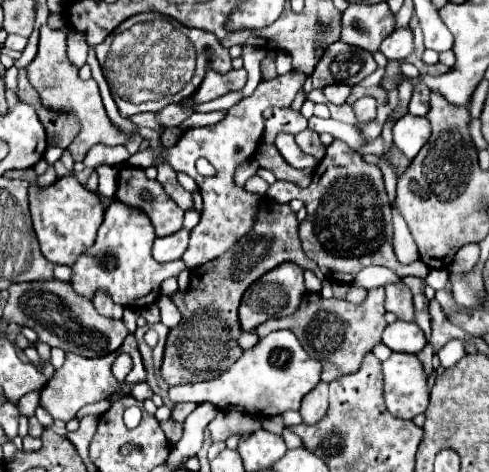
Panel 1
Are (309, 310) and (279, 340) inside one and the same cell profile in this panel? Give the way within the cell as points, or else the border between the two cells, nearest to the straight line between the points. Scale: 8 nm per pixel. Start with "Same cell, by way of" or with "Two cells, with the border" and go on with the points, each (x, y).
Two cells, with the border (261, 338), (282, 329), (292, 331), (302, 344), (302, 347), (309, 353), (309, 356), (322, 364), (321, 380)

